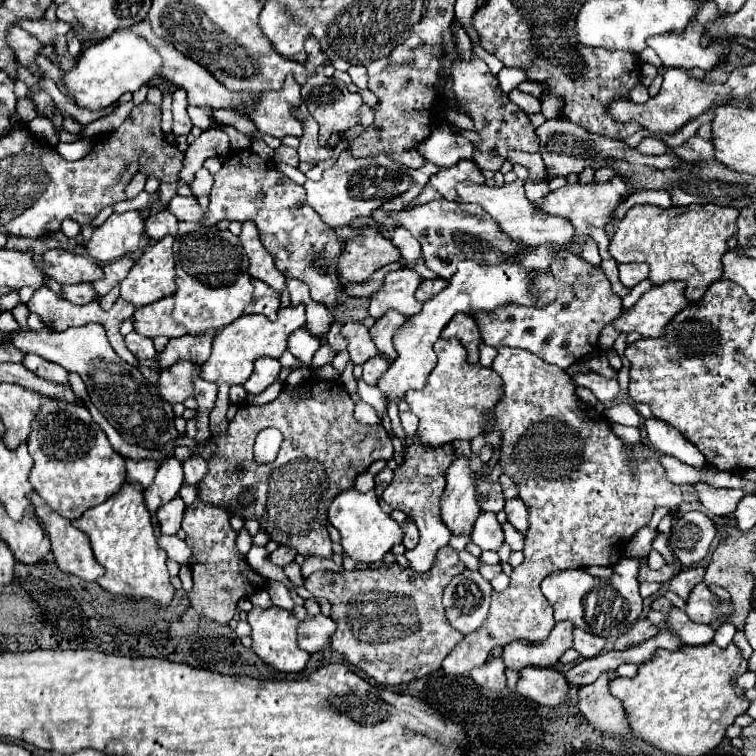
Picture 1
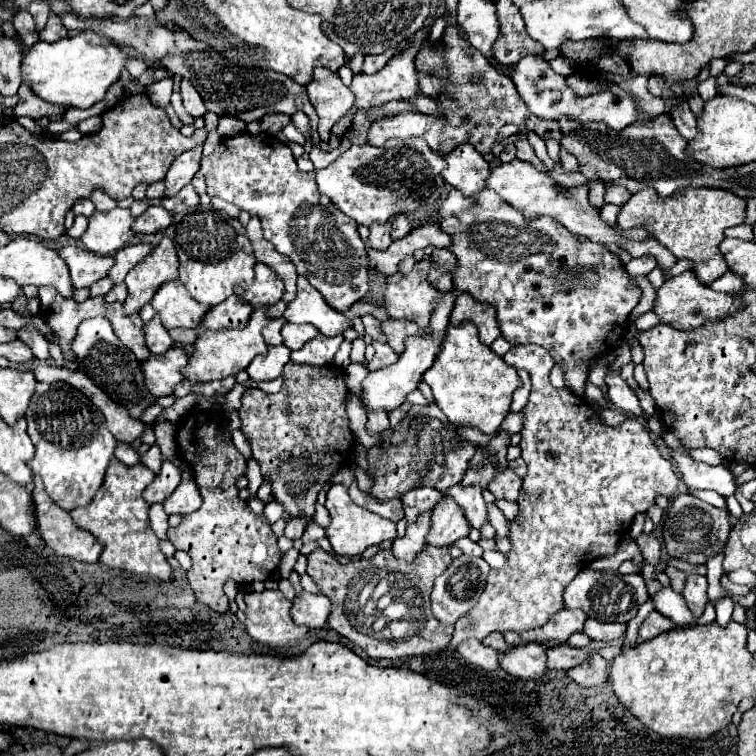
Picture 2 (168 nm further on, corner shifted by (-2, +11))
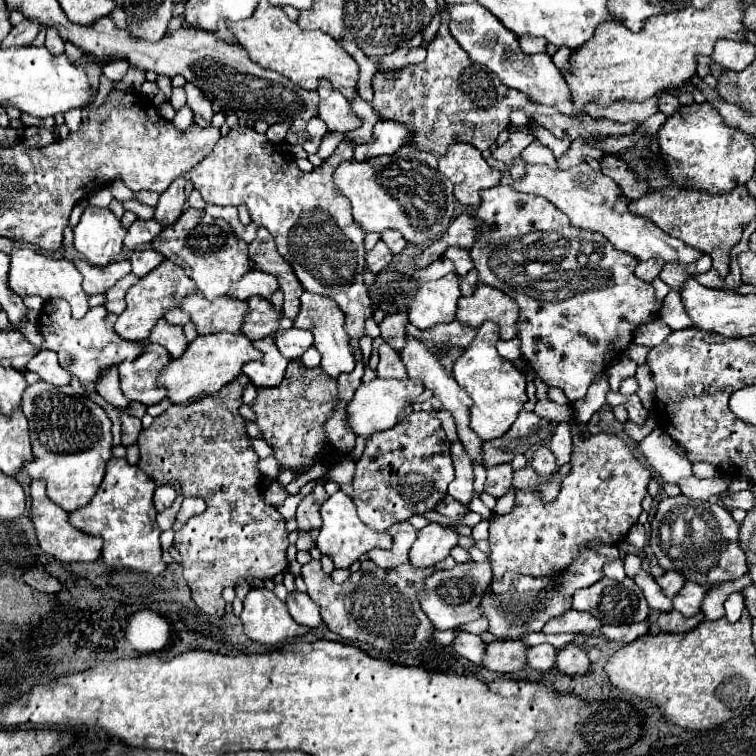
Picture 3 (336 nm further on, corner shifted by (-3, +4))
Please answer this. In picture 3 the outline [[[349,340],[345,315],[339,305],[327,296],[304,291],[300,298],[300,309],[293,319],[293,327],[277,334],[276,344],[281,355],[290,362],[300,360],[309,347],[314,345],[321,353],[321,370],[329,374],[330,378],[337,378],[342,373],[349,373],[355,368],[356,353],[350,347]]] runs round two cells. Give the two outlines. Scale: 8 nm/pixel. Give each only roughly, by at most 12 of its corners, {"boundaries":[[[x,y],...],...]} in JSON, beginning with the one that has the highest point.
{"boundaries":[[[304,291],[293,326],[309,329],[330,378],[353,371],[345,315]],[[292,327],[277,334],[279,352],[300,360],[313,346],[309,329]]]}

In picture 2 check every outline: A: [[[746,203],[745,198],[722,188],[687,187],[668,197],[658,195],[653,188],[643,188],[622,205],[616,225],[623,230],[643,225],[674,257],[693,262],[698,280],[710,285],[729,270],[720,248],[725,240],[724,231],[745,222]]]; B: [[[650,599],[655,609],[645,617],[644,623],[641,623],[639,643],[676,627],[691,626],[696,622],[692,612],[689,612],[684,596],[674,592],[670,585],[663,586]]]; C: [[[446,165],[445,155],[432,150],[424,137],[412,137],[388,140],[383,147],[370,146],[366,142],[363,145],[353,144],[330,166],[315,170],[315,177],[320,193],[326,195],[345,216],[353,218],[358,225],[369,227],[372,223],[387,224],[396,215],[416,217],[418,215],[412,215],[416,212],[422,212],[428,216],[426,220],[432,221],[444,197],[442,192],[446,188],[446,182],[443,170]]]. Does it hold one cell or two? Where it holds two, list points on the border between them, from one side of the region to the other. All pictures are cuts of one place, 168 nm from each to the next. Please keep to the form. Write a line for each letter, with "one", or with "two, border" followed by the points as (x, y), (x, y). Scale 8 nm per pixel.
A: one
B: two, border (654, 609), (668, 617), (677, 626)
C: one

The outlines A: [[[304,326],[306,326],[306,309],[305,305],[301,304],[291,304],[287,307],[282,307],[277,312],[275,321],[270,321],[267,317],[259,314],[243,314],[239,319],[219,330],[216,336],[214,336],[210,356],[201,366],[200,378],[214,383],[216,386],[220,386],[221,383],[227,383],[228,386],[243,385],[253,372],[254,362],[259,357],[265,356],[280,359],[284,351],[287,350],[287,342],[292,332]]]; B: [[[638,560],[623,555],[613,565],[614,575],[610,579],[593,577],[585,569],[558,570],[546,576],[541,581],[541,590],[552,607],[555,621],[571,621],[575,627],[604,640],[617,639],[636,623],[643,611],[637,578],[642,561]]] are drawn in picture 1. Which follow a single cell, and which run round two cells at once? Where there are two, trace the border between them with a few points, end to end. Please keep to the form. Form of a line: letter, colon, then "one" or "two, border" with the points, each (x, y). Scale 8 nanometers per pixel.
A: one
B: one

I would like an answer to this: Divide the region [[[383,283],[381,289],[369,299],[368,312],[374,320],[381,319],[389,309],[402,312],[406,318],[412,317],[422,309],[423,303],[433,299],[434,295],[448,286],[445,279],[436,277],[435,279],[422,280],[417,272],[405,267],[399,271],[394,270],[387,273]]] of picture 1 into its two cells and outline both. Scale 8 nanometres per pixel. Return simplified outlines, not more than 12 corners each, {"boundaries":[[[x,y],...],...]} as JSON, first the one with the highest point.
{"boundaries":[[[417,272],[387,273],[369,299],[368,312],[381,319],[389,309],[406,318],[423,304],[416,299]],[[442,278],[423,280],[415,291],[420,304],[433,299],[448,283]]]}

